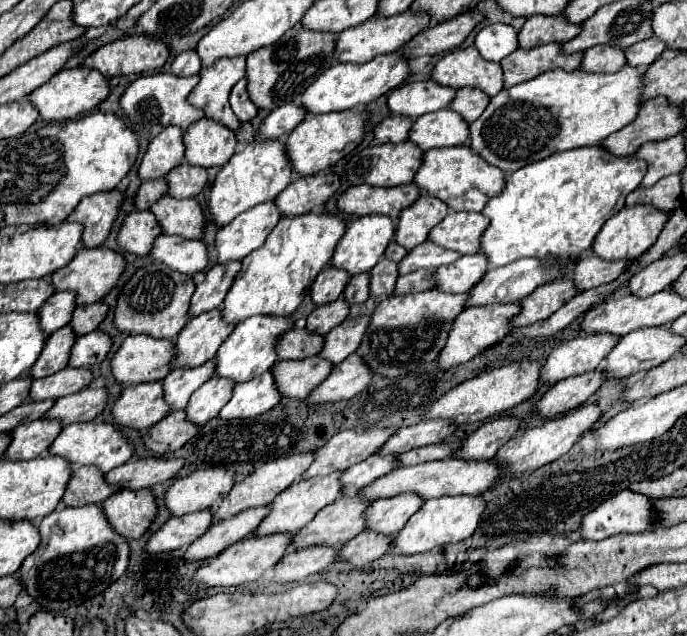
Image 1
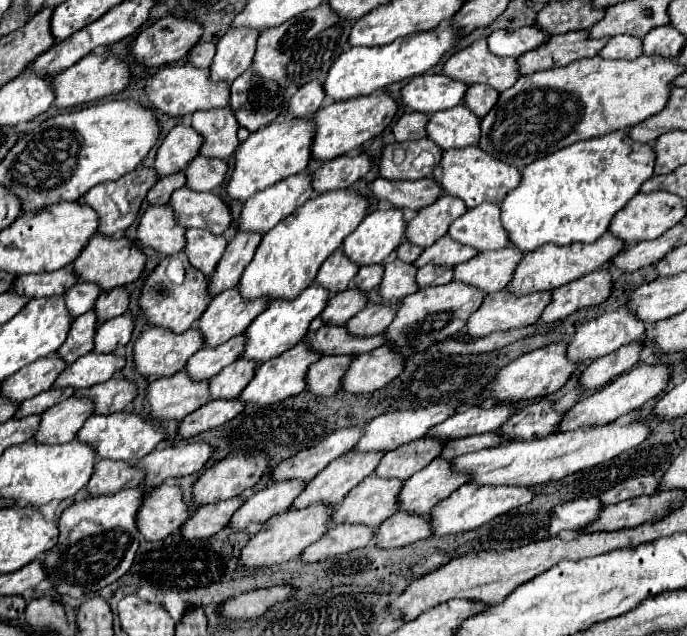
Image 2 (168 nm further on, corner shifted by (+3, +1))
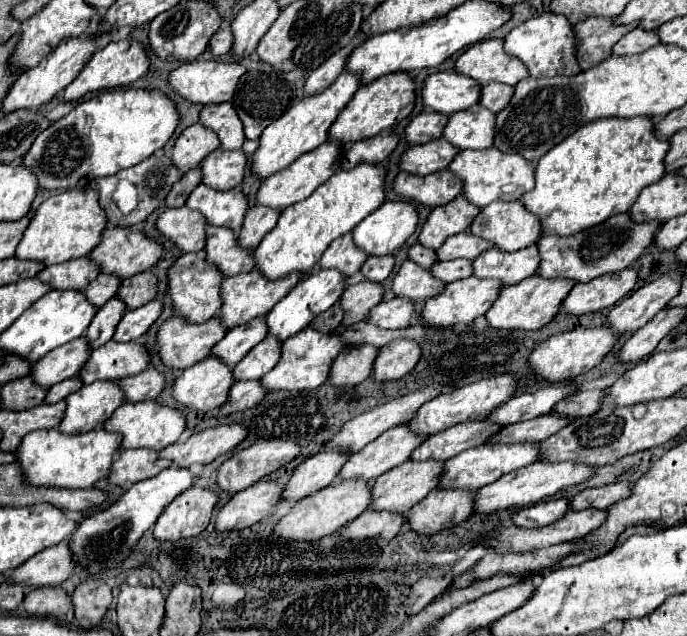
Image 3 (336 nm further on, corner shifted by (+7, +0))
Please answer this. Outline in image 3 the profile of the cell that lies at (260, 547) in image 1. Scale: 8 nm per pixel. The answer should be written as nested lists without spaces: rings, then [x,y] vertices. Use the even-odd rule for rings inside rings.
[[[338,479],[336,483],[316,491],[314,495],[308,495],[300,499],[294,509],[276,525],[276,535],[284,539],[294,541],[314,541],[324,535],[336,533],[340,527],[354,521],[358,515],[362,515],[372,503],[372,483],[364,479]]]

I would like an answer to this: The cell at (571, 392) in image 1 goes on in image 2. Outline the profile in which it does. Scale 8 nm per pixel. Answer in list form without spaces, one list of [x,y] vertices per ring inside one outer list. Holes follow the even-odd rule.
[[[634,342],[634,344],[622,346],[614,354],[608,354],[608,356],[602,356],[602,358],[594,360],[578,376],[580,388],[582,390],[598,390],[598,388],[606,386],[610,380],[624,374],[626,370],[630,370],[638,362],[640,350],[642,350],[642,342]]]

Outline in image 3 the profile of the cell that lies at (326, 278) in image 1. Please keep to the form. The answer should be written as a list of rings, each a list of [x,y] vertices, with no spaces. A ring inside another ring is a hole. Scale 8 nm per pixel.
[[[346,233],[334,239],[334,243],[330,243],[330,247],[326,249],[326,255],[322,255],[320,259],[320,267],[338,269],[342,271],[342,275],[352,277],[354,273],[360,271],[366,257],[368,255],[362,249],[358,249],[356,243],[352,243],[352,233]]]

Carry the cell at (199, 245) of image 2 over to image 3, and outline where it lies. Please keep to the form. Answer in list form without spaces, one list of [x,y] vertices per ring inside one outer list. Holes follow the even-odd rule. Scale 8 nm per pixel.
[[[208,227],[206,253],[208,263],[216,265],[224,275],[248,273],[254,269],[254,249],[242,249],[236,233],[228,227]]]

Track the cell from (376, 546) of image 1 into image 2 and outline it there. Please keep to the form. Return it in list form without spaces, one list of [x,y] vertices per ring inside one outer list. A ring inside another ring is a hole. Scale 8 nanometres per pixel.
[[[398,512],[386,518],[376,528],[374,542],[378,548],[402,548],[416,540],[424,540],[430,536],[430,528],[426,524],[426,516]]]

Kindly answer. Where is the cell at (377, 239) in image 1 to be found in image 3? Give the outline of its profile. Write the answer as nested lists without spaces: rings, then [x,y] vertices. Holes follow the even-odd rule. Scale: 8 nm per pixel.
[[[396,199],[384,201],[374,213],[362,219],[352,231],[354,243],[368,255],[388,255],[402,247],[418,227],[414,203]]]

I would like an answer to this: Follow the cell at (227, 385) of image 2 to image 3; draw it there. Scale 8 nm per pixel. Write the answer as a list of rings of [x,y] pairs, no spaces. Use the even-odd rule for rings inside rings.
[[[268,335],[234,367],[236,381],[262,379],[262,375],[266,375],[278,363],[280,351],[282,351],[282,341],[274,339],[274,335]]]

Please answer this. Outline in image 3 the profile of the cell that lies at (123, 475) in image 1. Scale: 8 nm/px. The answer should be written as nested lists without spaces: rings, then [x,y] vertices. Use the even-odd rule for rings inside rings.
[[[240,423],[218,425],[200,433],[190,435],[186,441],[178,441],[164,451],[160,451],[162,459],[170,459],[176,467],[200,467],[214,461],[218,455],[224,455],[236,449],[238,443],[246,439],[248,431]]]

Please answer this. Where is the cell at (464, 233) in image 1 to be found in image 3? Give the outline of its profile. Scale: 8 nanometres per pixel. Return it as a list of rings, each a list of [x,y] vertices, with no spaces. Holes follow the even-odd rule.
[[[494,201],[494,203],[490,203],[474,219],[474,223],[470,225],[470,233],[492,241],[502,251],[518,251],[518,249],[530,247],[530,245],[538,243],[538,239],[542,237],[542,231],[538,231],[538,219],[534,219],[534,215],[530,215],[530,211],[526,211],[520,201]]]

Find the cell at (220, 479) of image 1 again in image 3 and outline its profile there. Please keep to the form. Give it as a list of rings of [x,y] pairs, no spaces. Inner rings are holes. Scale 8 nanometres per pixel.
[[[290,439],[258,441],[220,465],[216,481],[222,491],[238,493],[256,481],[268,477],[272,471],[294,461],[302,447]]]

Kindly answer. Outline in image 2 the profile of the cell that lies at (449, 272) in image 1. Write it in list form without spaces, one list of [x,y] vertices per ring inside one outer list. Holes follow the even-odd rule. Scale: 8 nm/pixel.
[[[514,246],[502,250],[478,252],[474,258],[458,264],[454,268],[454,280],[474,286],[482,292],[504,290],[516,264],[520,262],[522,252]]]

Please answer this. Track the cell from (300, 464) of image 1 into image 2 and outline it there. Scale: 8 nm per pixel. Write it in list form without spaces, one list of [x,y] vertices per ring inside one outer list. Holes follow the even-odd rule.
[[[358,426],[356,428],[334,430],[330,436],[326,436],[316,446],[302,450],[294,458],[282,460],[270,472],[270,482],[284,482],[286,478],[298,478],[302,482],[308,482],[322,468],[326,468],[334,458],[346,454],[356,444],[358,438],[360,438],[360,428]]]

